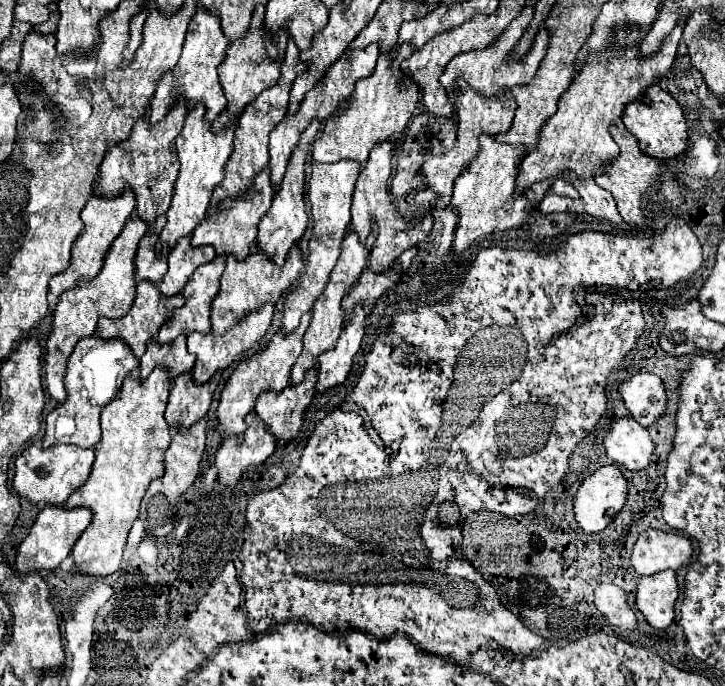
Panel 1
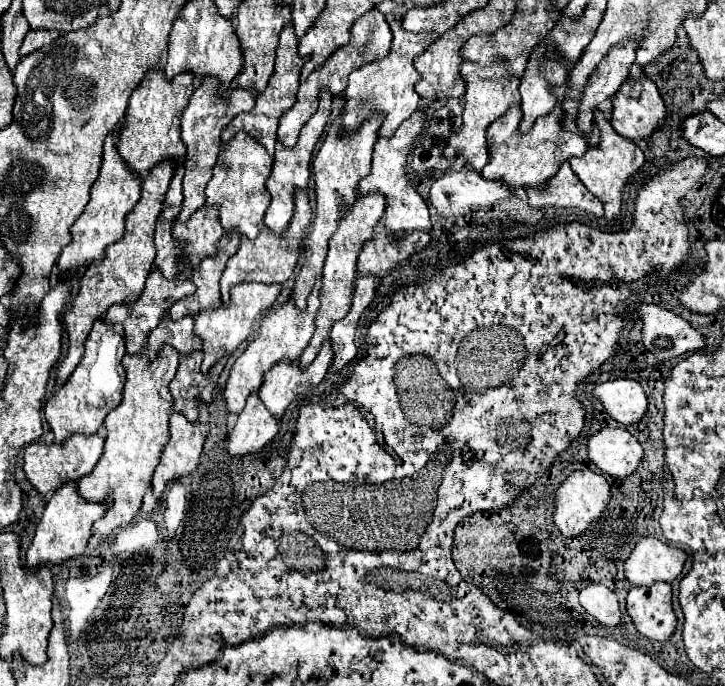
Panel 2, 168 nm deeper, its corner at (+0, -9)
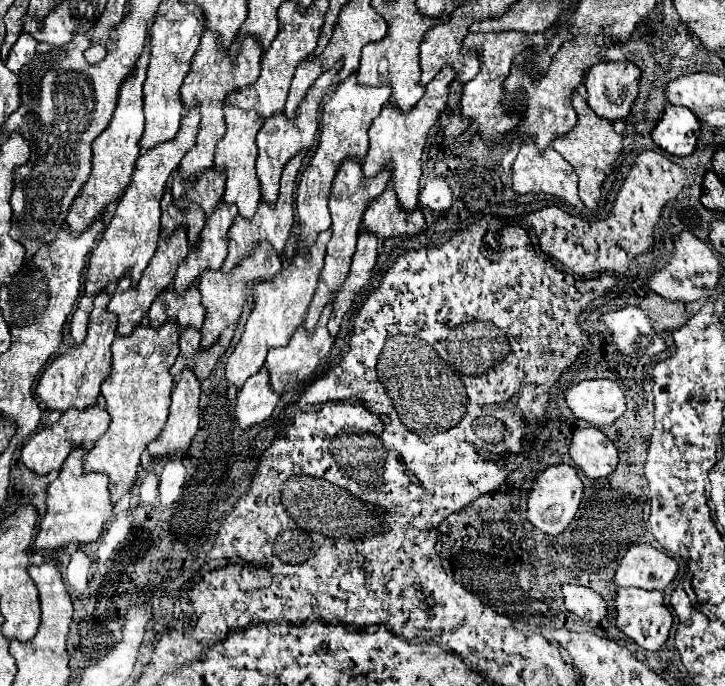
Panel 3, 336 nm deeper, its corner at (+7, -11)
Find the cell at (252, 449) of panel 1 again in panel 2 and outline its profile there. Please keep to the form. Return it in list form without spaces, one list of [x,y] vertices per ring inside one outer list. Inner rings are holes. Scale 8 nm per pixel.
[[[257,391],[247,397],[247,405],[243,413],[239,413],[239,419],[229,435],[229,453],[231,455],[247,455],[261,451],[279,431],[277,419],[273,413],[269,413],[259,401]]]

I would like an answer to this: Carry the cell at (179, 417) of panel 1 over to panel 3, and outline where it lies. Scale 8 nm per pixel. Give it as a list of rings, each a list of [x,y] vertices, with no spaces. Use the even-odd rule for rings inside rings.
[[[228,327],[210,349],[200,349],[198,331],[192,331],[192,329],[182,331],[180,333],[180,353],[178,353],[176,363],[170,367],[170,375],[174,379],[178,379],[184,369],[190,369],[198,381],[204,381],[210,375],[210,371],[214,369],[220,355],[226,353],[226,349],[234,337],[234,329],[236,327]]]

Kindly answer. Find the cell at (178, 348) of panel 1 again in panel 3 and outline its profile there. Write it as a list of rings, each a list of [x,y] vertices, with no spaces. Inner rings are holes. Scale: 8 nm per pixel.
[[[196,285],[190,287],[188,295],[180,299],[176,299],[172,295],[172,289],[168,289],[164,295],[158,297],[156,303],[152,303],[148,311],[148,327],[156,329],[164,325],[166,321],[174,321],[180,331],[186,331],[186,329],[200,331],[202,329],[204,307],[200,303],[200,293]]]

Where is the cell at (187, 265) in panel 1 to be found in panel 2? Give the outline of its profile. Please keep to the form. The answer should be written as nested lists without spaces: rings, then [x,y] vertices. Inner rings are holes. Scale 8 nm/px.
[[[203,205],[203,209],[197,209],[193,217],[189,217],[187,223],[177,223],[173,229],[173,237],[179,239],[187,249],[187,271],[181,271],[179,279],[189,279],[193,267],[201,263],[201,259],[211,257],[215,253],[217,241],[223,237],[223,229],[219,229],[219,217],[217,217],[215,205]]]

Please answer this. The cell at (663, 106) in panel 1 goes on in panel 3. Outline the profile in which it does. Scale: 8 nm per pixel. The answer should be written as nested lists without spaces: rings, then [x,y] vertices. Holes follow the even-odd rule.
[[[604,61],[604,63],[588,69],[586,79],[584,79],[584,87],[586,87],[586,93],[588,93],[588,103],[598,113],[598,117],[608,119],[610,123],[618,121],[618,119],[626,119],[632,111],[636,97],[638,97],[640,75],[642,75],[642,71],[632,63]]]

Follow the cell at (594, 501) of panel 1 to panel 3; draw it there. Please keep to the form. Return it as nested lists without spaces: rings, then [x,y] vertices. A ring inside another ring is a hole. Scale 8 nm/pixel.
[[[552,465],[538,475],[528,495],[528,519],[534,527],[548,535],[560,535],[578,513],[584,495],[584,483],[572,465]]]

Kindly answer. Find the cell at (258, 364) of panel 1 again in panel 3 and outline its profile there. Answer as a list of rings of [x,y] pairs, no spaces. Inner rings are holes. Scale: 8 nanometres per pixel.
[[[330,229],[324,231],[320,239],[316,239],[316,245],[312,245],[312,251],[308,251],[306,255],[298,251],[292,263],[284,267],[274,279],[256,285],[254,309],[244,327],[242,339],[238,341],[234,353],[228,357],[228,363],[226,363],[226,379],[230,385],[236,385],[236,389],[240,389],[250,375],[260,371],[270,347],[286,345],[292,339],[292,333],[296,331],[296,327],[304,323],[308,305],[320,281],[320,271],[324,267],[324,253],[326,253],[328,239],[330,239]]]

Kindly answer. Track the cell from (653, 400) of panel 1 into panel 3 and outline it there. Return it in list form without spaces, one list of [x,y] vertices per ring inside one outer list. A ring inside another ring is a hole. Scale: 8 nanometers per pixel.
[[[586,379],[566,391],[572,413],[596,427],[614,425],[626,411],[622,387],[610,379]]]

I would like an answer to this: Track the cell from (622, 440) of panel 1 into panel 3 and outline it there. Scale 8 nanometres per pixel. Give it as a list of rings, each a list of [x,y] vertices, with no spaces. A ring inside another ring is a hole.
[[[588,427],[578,429],[570,443],[572,461],[588,477],[606,477],[618,465],[618,449],[612,439],[608,439],[600,429]]]

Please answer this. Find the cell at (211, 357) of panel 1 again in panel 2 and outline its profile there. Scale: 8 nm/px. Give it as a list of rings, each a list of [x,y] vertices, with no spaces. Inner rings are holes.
[[[239,283],[231,287],[231,303],[229,307],[217,307],[217,309],[205,309],[195,317],[195,335],[203,339],[203,373],[207,375],[209,367],[219,361],[225,355],[231,355],[241,341],[245,341],[253,333],[253,325],[261,319],[261,315],[273,305],[275,297],[279,295],[279,285],[263,285],[263,283]]]

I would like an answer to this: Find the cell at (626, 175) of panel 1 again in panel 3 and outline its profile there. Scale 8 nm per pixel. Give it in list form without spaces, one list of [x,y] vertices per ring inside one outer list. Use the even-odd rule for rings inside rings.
[[[574,95],[574,109],[578,113],[578,123],[572,133],[568,133],[564,139],[556,139],[552,147],[574,167],[578,175],[578,189],[580,189],[580,199],[588,209],[598,209],[598,201],[602,197],[602,185],[606,177],[614,171],[614,163],[622,151],[622,137],[612,129],[612,123],[606,119],[600,119],[592,107],[580,99],[580,95]]]

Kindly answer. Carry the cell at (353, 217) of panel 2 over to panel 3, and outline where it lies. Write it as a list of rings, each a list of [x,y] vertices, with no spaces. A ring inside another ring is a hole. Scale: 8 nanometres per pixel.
[[[346,159],[344,165],[340,165],[340,171],[336,173],[334,183],[332,183],[330,201],[328,201],[330,215],[332,215],[332,227],[330,227],[332,229],[332,237],[328,241],[328,251],[326,251],[324,269],[322,269],[322,275],[320,275],[320,285],[318,285],[318,289],[314,293],[314,299],[310,303],[310,309],[308,309],[308,315],[306,315],[306,321],[304,321],[304,329],[308,333],[312,333],[312,329],[316,327],[316,321],[318,321],[322,309],[328,303],[334,301],[338,289],[346,283],[346,279],[348,279],[348,263],[350,263],[352,251],[356,249],[362,215],[368,209],[368,203],[372,199],[378,199],[384,193],[386,185],[388,185],[388,175],[376,175],[376,179],[368,179],[368,183],[364,183],[364,175],[362,175],[360,167],[362,167],[362,163],[352,163],[352,159]]]

